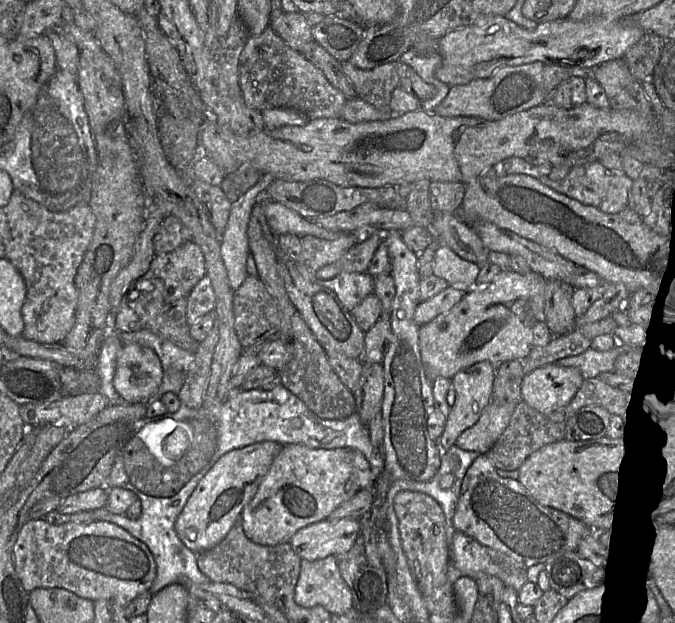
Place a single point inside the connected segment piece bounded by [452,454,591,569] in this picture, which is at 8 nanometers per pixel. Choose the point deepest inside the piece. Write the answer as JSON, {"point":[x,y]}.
{"point":[499,513]}

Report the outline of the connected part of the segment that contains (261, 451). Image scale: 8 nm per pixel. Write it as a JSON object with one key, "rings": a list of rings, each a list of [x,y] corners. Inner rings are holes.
{"rings":[[[263,441],[237,448],[221,456],[201,478],[175,522],[175,531],[191,551],[206,551],[229,532],[242,509],[255,495],[283,445]]]}

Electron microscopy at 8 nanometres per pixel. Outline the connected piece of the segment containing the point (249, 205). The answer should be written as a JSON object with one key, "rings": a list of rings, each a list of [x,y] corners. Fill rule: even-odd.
{"rings":[[[263,174],[255,186],[232,203],[226,228],[220,237],[220,251],[229,284],[234,291],[248,276],[247,259],[250,248],[247,229],[253,206],[265,196],[267,188],[274,180],[275,177],[272,174]]]}

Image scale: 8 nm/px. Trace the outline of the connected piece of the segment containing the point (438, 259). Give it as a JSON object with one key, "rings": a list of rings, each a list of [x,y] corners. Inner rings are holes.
{"rings":[[[440,246],[435,252],[432,275],[443,278],[449,285],[455,288],[465,292],[475,288],[479,271],[480,267],[478,264],[462,259],[446,246]]]}

